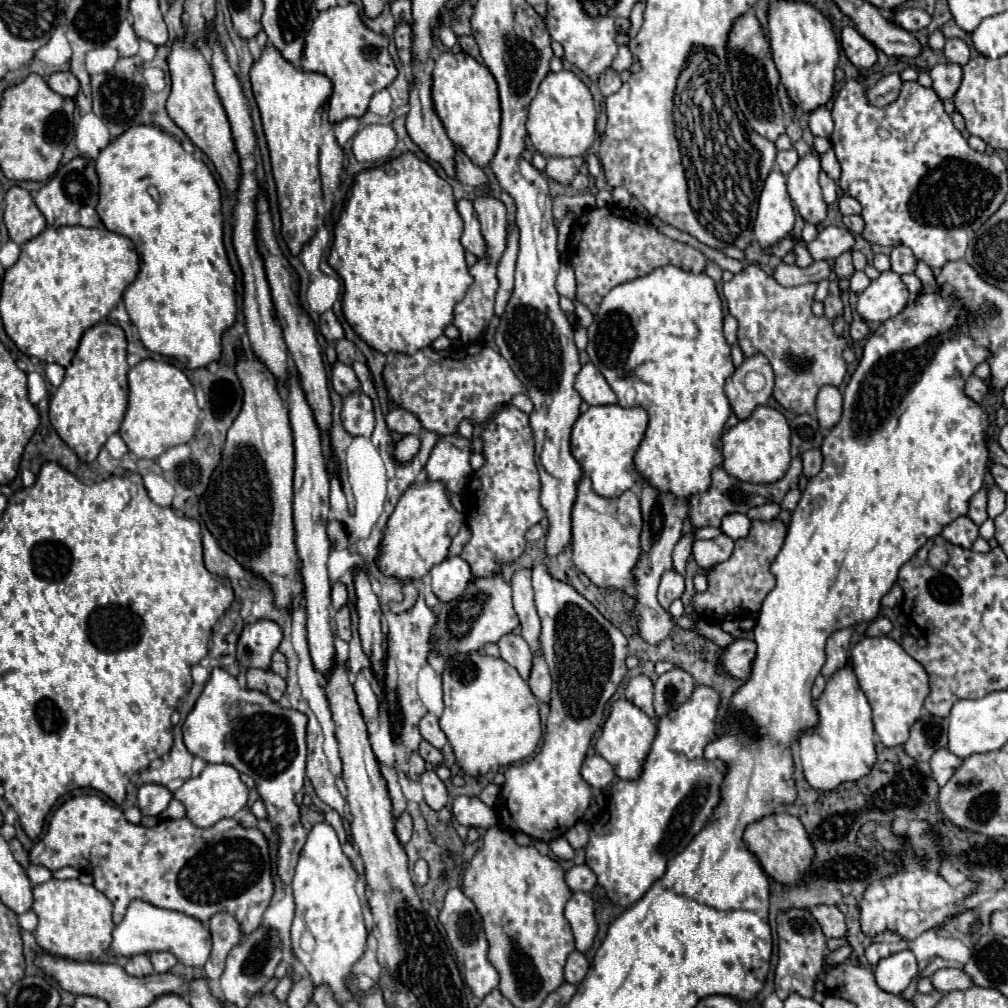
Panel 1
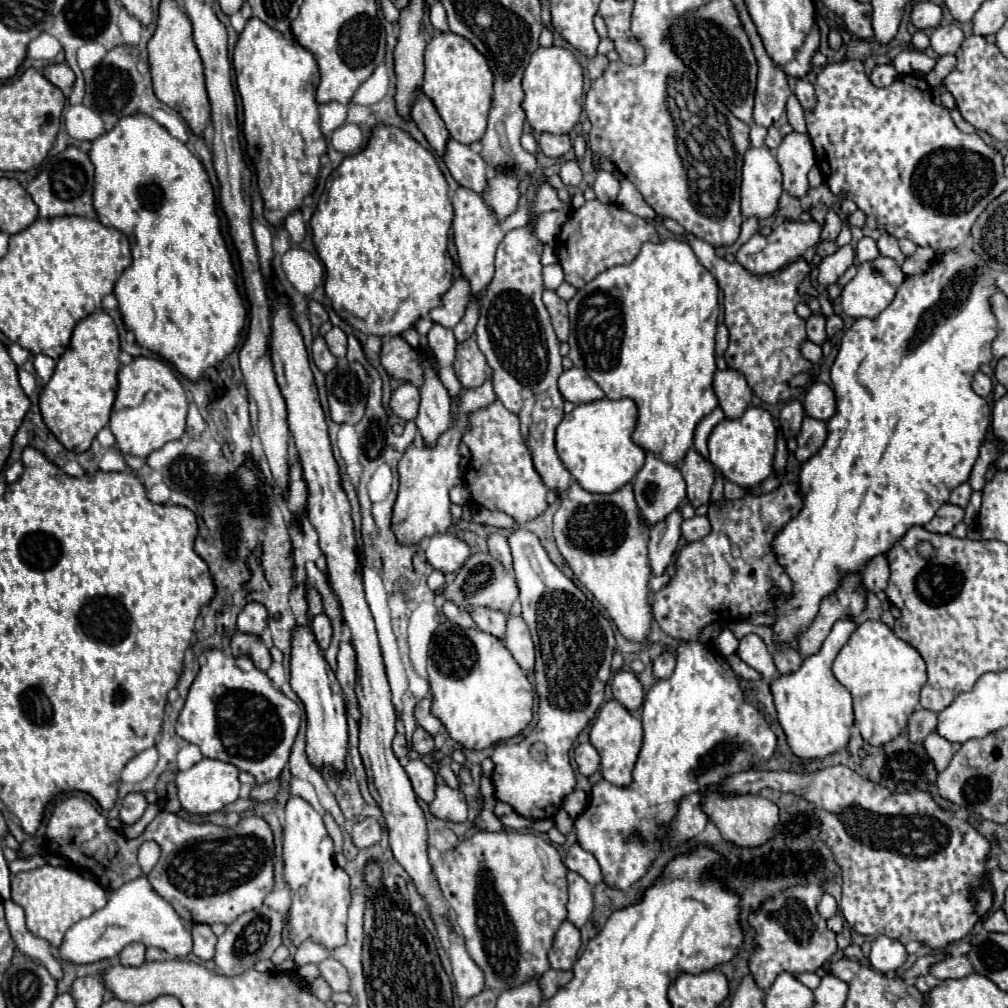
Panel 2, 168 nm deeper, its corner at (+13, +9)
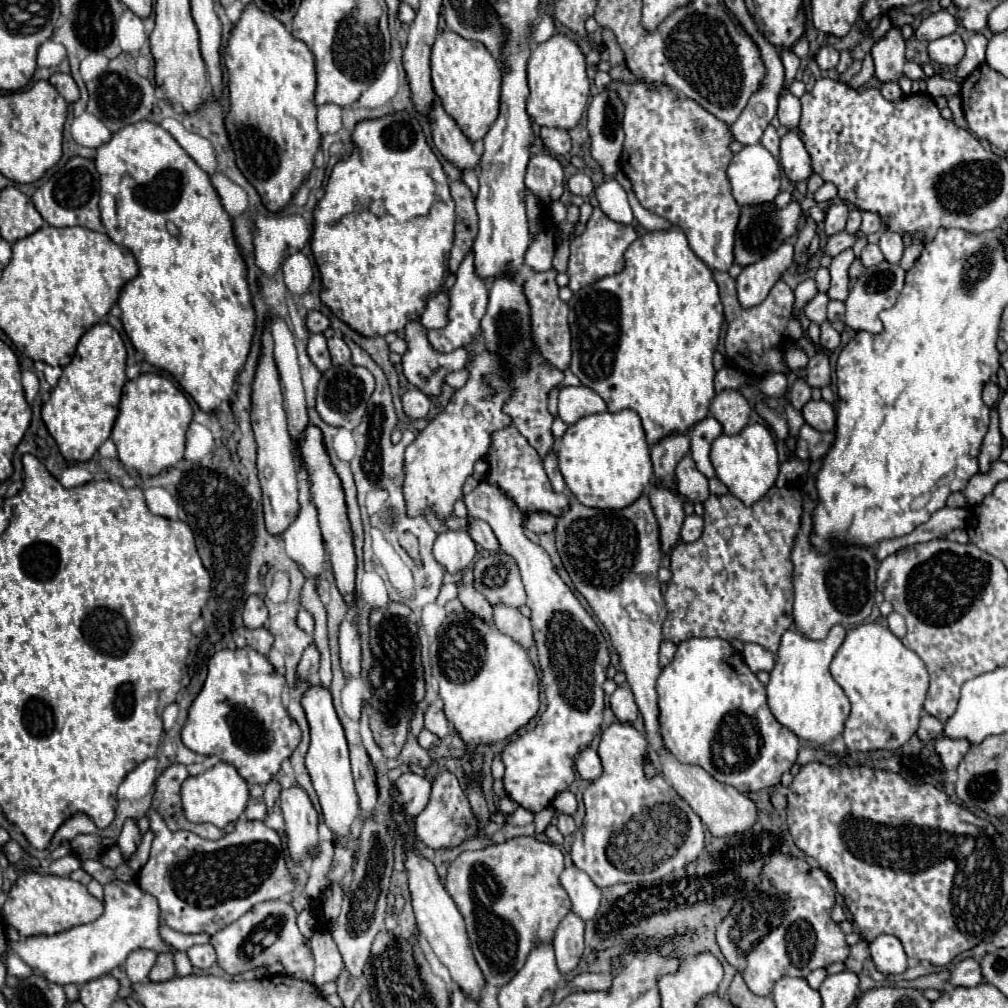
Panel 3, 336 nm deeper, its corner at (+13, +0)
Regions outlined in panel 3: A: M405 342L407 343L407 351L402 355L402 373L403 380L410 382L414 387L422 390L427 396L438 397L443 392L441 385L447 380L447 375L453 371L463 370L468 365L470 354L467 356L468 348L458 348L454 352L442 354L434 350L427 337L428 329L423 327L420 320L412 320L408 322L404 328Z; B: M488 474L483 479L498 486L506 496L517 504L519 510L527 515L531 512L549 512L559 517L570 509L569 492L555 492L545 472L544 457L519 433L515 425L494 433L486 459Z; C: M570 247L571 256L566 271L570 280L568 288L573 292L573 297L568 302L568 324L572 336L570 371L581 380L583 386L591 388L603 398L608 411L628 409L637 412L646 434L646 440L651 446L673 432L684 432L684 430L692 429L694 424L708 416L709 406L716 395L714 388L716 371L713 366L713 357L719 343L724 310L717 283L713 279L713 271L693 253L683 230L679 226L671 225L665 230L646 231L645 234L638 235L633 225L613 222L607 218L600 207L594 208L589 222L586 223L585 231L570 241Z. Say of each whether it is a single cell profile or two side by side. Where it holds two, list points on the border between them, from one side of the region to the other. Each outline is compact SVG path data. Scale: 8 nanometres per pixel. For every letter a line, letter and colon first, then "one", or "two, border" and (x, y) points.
A: one
B: one
C: two, border (638, 235), (624, 250), (623, 267), (618, 272), (604, 275), (597, 281), (573, 293)

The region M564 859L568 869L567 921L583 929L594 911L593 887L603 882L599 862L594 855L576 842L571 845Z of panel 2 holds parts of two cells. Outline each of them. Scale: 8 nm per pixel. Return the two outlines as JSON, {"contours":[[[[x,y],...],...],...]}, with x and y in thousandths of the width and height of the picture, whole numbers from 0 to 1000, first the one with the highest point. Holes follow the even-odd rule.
{"contours":[[[[571,835],[562,845],[563,850],[560,852],[560,858],[563,864],[576,868],[586,880],[598,875],[596,861],[589,848],[577,842]]],[[[563,864],[563,914],[578,922],[589,904],[588,880],[576,868]]]]}

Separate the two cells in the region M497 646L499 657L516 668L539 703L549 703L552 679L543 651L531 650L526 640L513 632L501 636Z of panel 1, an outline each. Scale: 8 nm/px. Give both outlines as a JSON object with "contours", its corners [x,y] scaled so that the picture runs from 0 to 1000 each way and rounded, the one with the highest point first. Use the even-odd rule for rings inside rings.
{"contours":[[[[505,627],[496,632],[493,637],[496,649],[500,656],[512,663],[520,676],[526,672],[528,664],[529,645],[516,629]]],[[[529,646],[528,664],[523,679],[535,697],[545,697],[547,691],[548,674],[539,646]]]]}

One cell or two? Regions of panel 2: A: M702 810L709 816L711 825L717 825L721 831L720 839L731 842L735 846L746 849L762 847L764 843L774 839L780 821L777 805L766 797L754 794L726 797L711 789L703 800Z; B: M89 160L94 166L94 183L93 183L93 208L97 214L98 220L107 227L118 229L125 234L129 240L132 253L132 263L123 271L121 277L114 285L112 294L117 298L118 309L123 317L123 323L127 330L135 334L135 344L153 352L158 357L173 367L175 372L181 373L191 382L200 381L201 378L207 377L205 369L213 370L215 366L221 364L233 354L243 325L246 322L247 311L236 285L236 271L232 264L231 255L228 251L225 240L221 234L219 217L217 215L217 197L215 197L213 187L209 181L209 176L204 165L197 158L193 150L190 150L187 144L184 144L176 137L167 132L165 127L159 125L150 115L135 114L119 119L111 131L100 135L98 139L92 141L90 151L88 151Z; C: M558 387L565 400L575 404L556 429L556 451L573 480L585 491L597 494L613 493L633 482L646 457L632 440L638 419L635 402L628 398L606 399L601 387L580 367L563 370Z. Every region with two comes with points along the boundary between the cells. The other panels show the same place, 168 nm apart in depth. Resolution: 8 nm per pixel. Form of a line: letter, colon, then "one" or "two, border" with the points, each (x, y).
A: one
B: one
C: two, border (605, 398), (583, 402), (575, 406)

